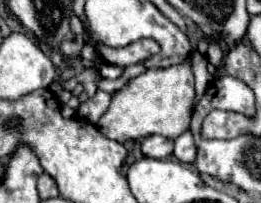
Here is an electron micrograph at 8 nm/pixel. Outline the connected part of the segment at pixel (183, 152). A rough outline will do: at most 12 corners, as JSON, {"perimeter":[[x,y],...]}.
{"perimeter":[[191,130],[175,138],[173,156],[183,164],[197,160]]}

